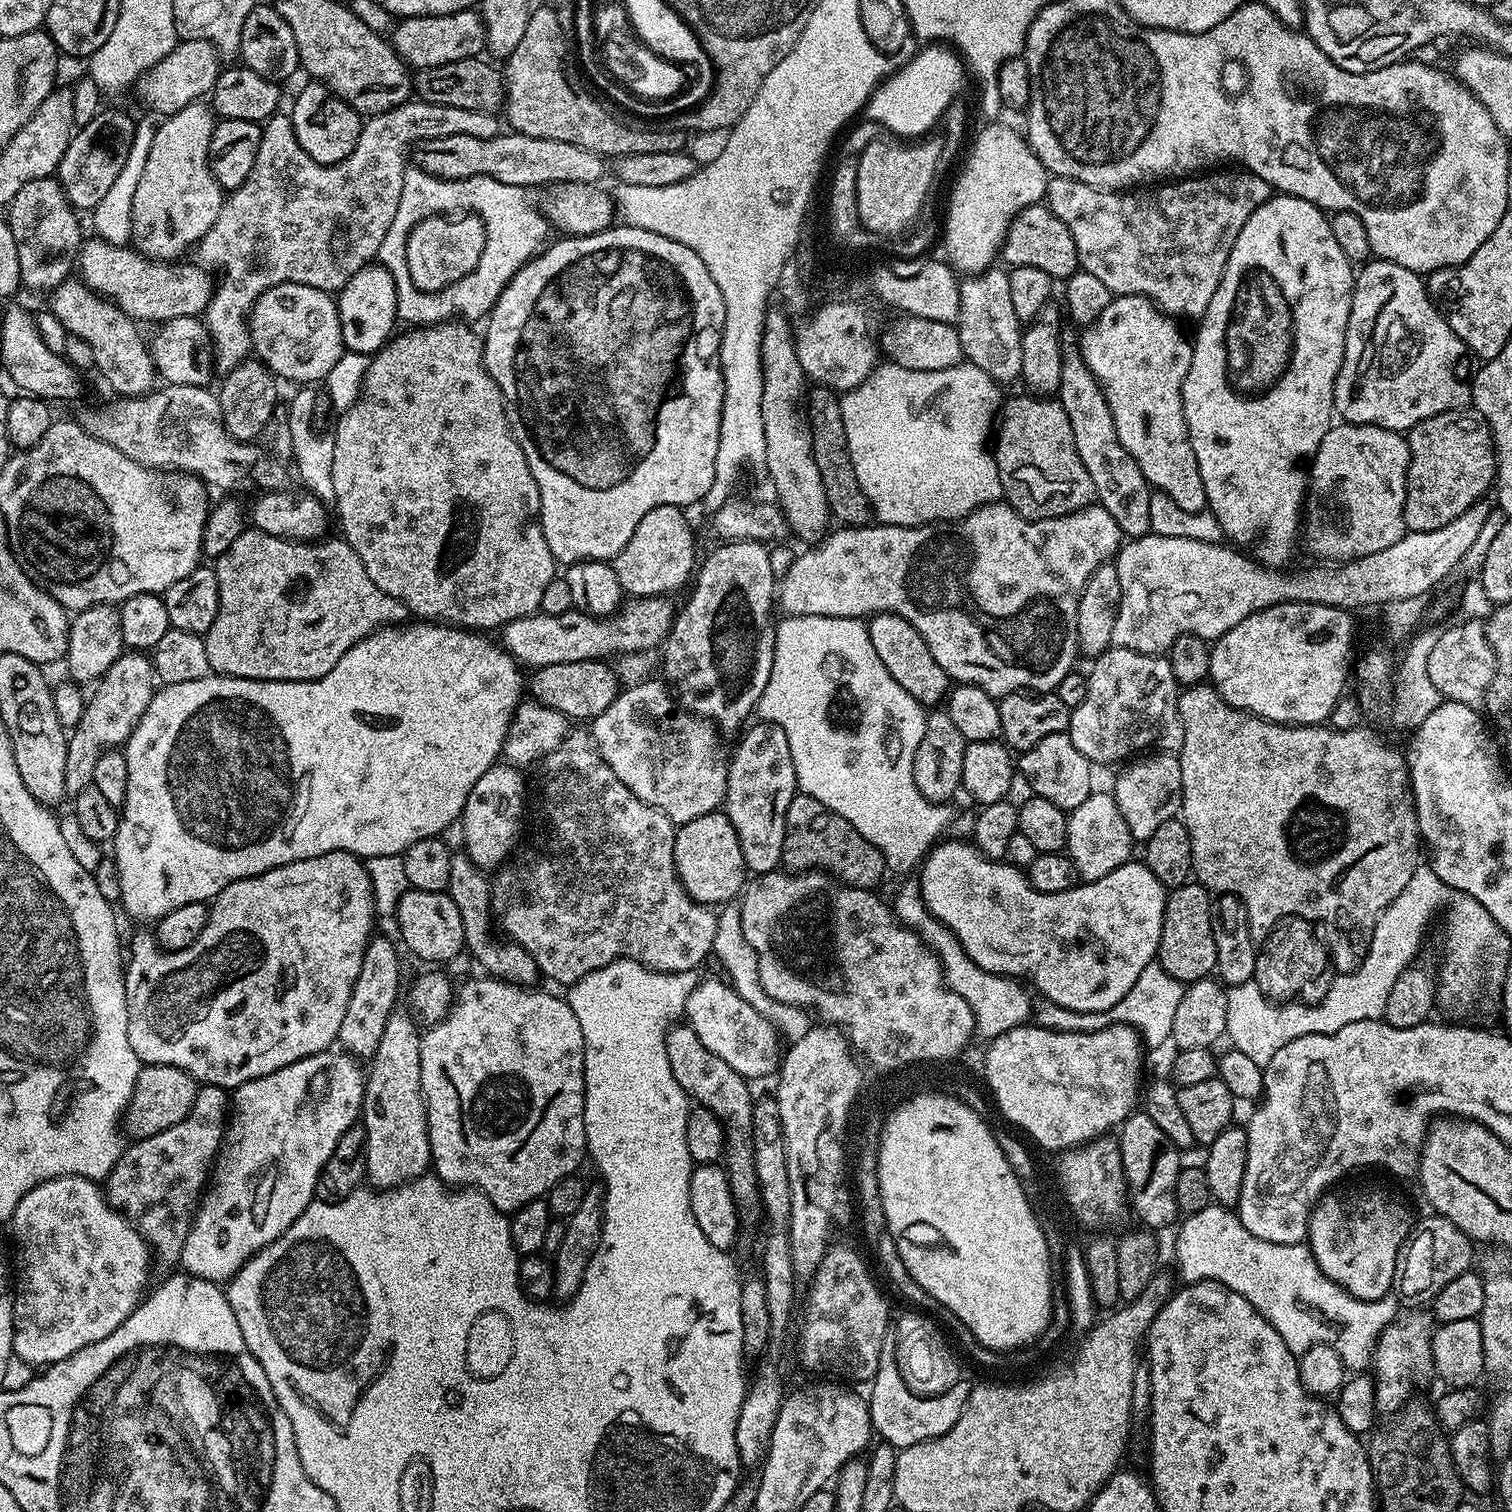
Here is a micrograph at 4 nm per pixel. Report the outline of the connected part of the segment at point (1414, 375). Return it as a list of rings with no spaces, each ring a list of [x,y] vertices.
[[[1369,259],[1355,273],[1352,285],[1344,357],[1334,382],[1332,407],[1335,415],[1346,424],[1373,424],[1404,434],[1418,422],[1434,418],[1434,414],[1469,407],[1471,383],[1467,379],[1460,380],[1456,373],[1456,363],[1463,356],[1466,356],[1466,349],[1462,338],[1450,330],[1446,318],[1429,296],[1425,277],[1389,260]]]

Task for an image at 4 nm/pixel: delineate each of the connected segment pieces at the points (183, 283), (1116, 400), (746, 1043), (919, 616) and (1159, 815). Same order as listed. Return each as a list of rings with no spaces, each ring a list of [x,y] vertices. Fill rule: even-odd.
[[[85,239],[78,249],[79,279],[97,295],[111,300],[130,319],[163,322],[183,316],[200,316],[207,310],[214,291],[214,276],[209,269],[195,262],[152,260],[137,252],[135,247],[91,239]]]
[[[1116,296],[1110,302],[1110,306],[1106,306],[1106,310],[1102,310],[1100,317],[1093,324],[1087,325],[1081,331],[1084,333],[1078,337],[1078,343],[1086,366],[1090,366],[1094,378],[1102,386],[1102,390],[1106,394],[1106,402],[1110,406],[1110,414],[1114,414],[1114,430],[1118,430],[1118,438],[1122,442],[1122,446],[1126,446],[1128,453],[1138,462],[1138,466],[1148,480],[1149,485],[1155,491],[1165,492],[1170,498],[1174,498],[1174,502],[1178,502],[1178,506],[1182,506],[1182,510],[1202,512],[1208,507],[1206,486],[1202,486],[1202,474],[1198,470],[1198,458],[1194,458],[1194,450],[1188,437],[1188,427],[1186,426],[1186,418],[1184,417],[1184,403],[1182,402],[1182,386],[1186,382],[1186,374],[1190,370],[1193,341],[1189,337],[1187,340],[1180,333],[1180,328],[1176,324],[1179,323],[1173,317],[1169,316],[1166,312],[1160,311],[1151,300],[1147,300],[1144,296]]]
[[[701,979],[688,999],[686,1020],[691,1024],[694,1034],[698,1034],[698,1038],[702,1038],[702,1046],[706,1046],[706,1050],[710,1050],[710,1054],[718,1054],[718,1058],[722,1058],[722,1062],[726,1062],[726,1066],[734,1066],[734,1070],[738,1070],[738,1074],[745,1080],[755,1082],[755,1080],[762,1079],[763,1076],[770,1075],[771,1072],[773,1075],[779,1069],[782,1059],[781,1033],[758,1010],[750,1006],[750,1003],[744,1001],[730,983],[724,980],[722,982]]]
[[[997,502],[994,504],[983,504],[980,508],[975,508],[969,516],[964,516],[960,520],[951,522],[937,522],[935,524],[915,524],[913,528],[903,528],[897,524],[881,524],[879,522],[872,522],[865,527],[845,527],[840,526],[835,530],[829,531],[828,535],[823,540],[819,541],[809,552],[804,552],[792,565],[788,568],[788,573],[782,576],[778,584],[778,608],[784,611],[785,617],[790,616],[837,616],[838,618],[850,618],[855,620],[857,618],[868,618],[878,612],[893,612],[902,618],[906,618],[906,622],[910,622],[910,626],[914,626],[914,630],[918,630],[918,634],[922,634],[922,638],[926,638],[926,646],[930,646],[930,654],[934,654],[934,662],[938,662],[938,666],[942,666],[942,670],[946,670],[946,674],[953,681],[961,684],[973,684],[982,690],[986,690],[986,694],[995,696],[1009,696],[1015,692],[1030,692],[1033,694],[1048,694],[1051,693],[1057,686],[1058,682],[1062,682],[1062,678],[1066,678],[1066,674],[1073,671],[1074,665],[1072,664],[1078,657],[1080,652],[1080,643],[1078,642],[1078,606],[1080,605],[1080,595],[1084,593],[1086,582],[1094,574],[1094,570],[1098,570],[1098,566],[1109,563],[1115,557],[1116,553],[1122,547],[1122,533],[1118,522],[1114,522],[1114,518],[1110,515],[1110,510],[1106,510],[1099,504],[1093,502],[1086,508],[1079,508],[1076,512],[1071,512],[1065,516],[1051,516],[1048,520],[1027,520],[1026,517],[1021,516],[1011,504],[1007,502]]]
[[[1157,751],[1155,754],[1141,755],[1124,767],[1119,769],[1121,772],[1116,776],[1116,785],[1111,785],[1110,791],[1116,800],[1118,810],[1122,810],[1122,818],[1126,818],[1126,826],[1130,826],[1132,839],[1147,841],[1154,834],[1154,830],[1162,826],[1162,822],[1173,819],[1180,811],[1182,802],[1180,758],[1171,752]]]

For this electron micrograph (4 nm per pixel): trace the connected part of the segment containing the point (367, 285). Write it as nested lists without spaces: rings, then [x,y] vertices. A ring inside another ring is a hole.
[[[373,262],[367,268],[358,270],[358,274],[354,274],[354,278],[350,278],[350,282],[346,282],[346,286],[340,289],[335,302],[347,351],[360,352],[363,356],[371,357],[388,343],[394,332],[392,327],[398,324],[398,317],[394,278],[383,264]]]

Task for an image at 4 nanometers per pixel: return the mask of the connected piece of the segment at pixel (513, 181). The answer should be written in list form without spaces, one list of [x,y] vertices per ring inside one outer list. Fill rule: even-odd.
[[[511,130],[505,131],[503,134],[494,138],[470,138],[470,134],[450,134],[446,138],[434,138],[433,140],[421,140],[414,148],[414,164],[423,172],[429,172],[432,176],[441,176],[443,180],[465,180],[470,176],[489,176],[498,182],[506,182],[506,186],[518,186],[519,188],[527,188],[529,190],[539,189],[541,186],[551,186],[554,184],[569,184],[570,182],[578,182],[579,184],[599,185],[600,179],[604,176],[605,157],[594,154],[590,150],[582,150],[582,146],[574,146],[570,142],[554,142],[554,138],[530,138],[522,135],[521,132]]]

